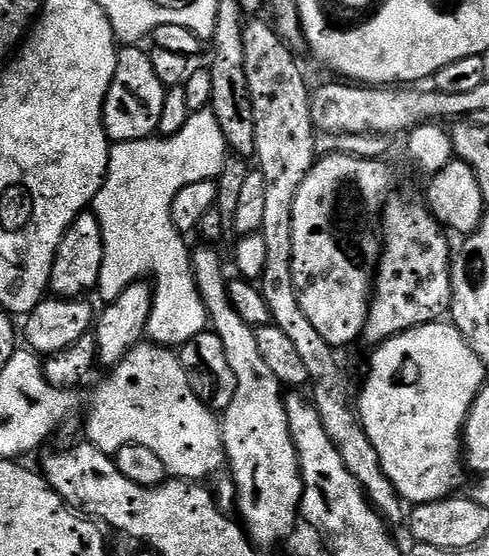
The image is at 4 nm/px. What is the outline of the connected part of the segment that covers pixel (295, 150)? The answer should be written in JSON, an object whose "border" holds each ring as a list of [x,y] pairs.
{"border":[[[251,18],[243,29],[244,68],[248,77],[252,109],[255,110],[256,167],[262,172],[266,191],[264,225],[260,234],[267,249],[267,261],[260,278],[260,290],[264,301],[268,301],[273,326],[281,329],[292,340],[308,368],[309,386],[314,387],[314,408],[320,413],[320,421],[328,437],[332,437],[340,457],[344,457],[344,465],[352,473],[352,477],[356,477],[356,481],[366,492],[366,498],[387,524],[405,524],[408,519],[407,504],[396,493],[392,481],[388,481],[380,465],[380,457],[353,411],[352,401],[346,393],[346,375],[342,372],[341,361],[338,360],[339,352],[332,345],[328,345],[324,337],[320,337],[312,321],[308,321],[304,309],[300,309],[296,277],[292,277],[292,209],[296,193],[300,193],[300,185],[304,185],[304,177],[315,165],[314,146],[317,145],[319,136],[312,121],[312,91],[309,86],[306,88],[306,79],[302,76],[301,65],[298,64],[299,56],[282,44],[282,39],[275,33],[273,26],[263,19]]]}

